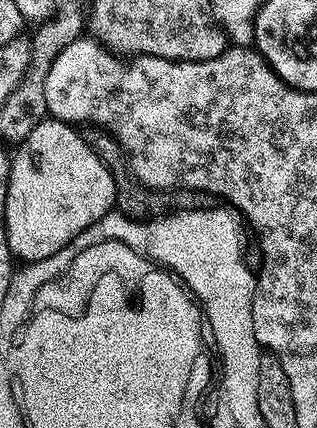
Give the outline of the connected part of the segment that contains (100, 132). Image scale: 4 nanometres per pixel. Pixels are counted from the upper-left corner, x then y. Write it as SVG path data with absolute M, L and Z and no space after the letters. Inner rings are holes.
M89 126L84 129L85 141L95 150L99 162L107 166L111 178L115 182L115 194L117 202L116 211L122 212L127 218L132 220L148 220L158 216L165 216L169 212L182 212L183 210L211 210L218 207L219 198L210 192L204 192L198 188L170 188L168 190L158 190L148 188L133 177L129 170L129 161L125 158L125 151L119 147L116 140L103 128Z

